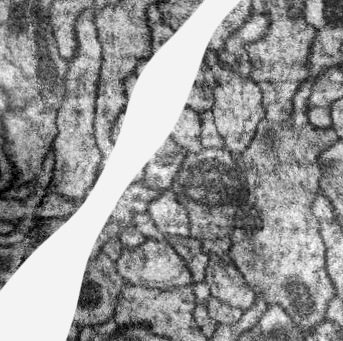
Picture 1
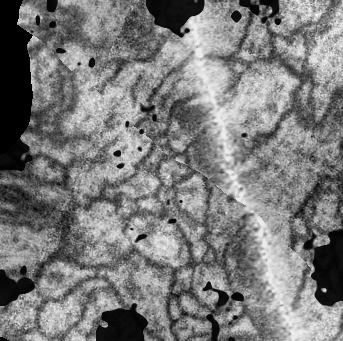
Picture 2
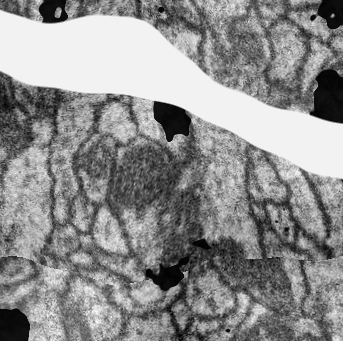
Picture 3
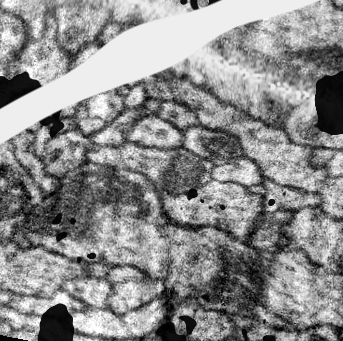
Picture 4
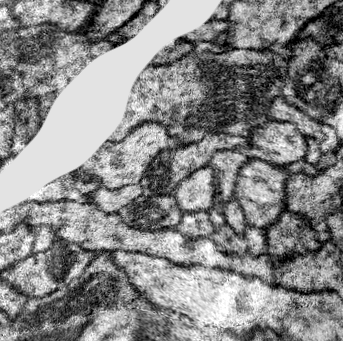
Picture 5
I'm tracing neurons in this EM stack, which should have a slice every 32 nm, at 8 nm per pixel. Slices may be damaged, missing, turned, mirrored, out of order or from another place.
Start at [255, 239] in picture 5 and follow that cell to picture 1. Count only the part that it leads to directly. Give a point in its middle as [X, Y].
[114, 249]

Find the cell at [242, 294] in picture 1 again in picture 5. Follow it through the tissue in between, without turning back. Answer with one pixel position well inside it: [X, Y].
[284, 144]

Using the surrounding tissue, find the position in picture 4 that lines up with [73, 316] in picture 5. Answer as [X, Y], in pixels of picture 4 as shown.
[302, 72]

